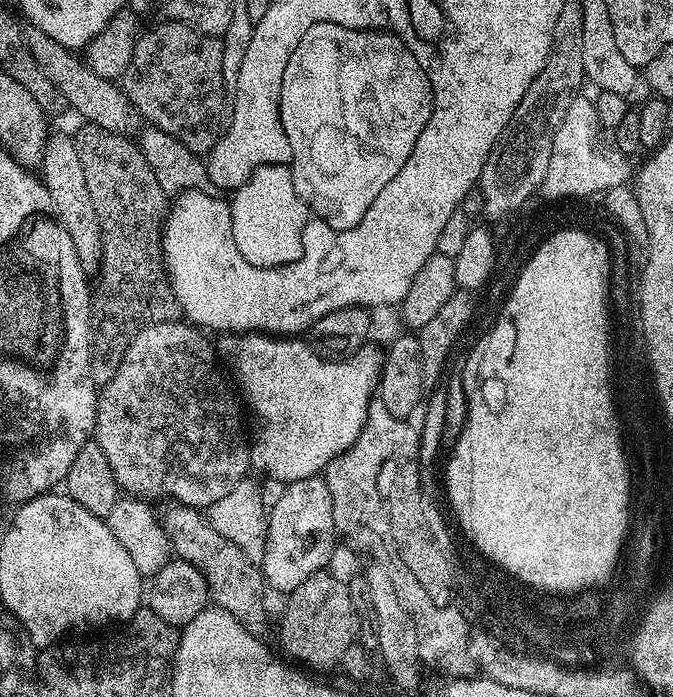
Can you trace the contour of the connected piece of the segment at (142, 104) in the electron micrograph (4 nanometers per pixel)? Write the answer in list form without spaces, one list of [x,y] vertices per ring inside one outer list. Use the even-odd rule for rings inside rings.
[[[176,20],[163,22],[157,28],[143,33],[136,41],[132,67],[126,70],[122,77],[122,87],[125,96],[133,109],[141,117],[148,119],[153,128],[162,130],[166,135],[178,138],[186,150],[197,154],[211,153],[212,148],[220,141],[222,121],[226,116],[226,85],[222,78],[223,43],[217,37],[208,36],[189,24],[179,24]]]

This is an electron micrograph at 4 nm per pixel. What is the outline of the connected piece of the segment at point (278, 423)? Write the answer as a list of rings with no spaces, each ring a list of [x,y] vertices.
[[[230,332],[230,333],[221,335],[219,337],[219,340],[218,340],[219,359],[223,361],[223,363],[227,365],[227,367],[228,367],[228,364],[230,367],[232,367],[233,373],[231,372],[231,375],[234,377],[234,380],[235,380],[234,375],[236,375],[236,380],[238,383],[240,383],[240,388],[238,387],[239,395],[242,397],[243,403],[246,405],[246,408],[247,408],[246,403],[248,403],[248,408],[250,411],[252,411],[253,418],[256,419],[256,433],[254,433],[253,436],[251,433],[250,447],[248,449],[248,459],[250,461],[251,467],[255,469],[255,471],[257,468],[257,470],[262,472],[261,474],[263,474],[265,477],[268,477],[270,479],[285,480],[287,482],[291,482],[293,480],[301,480],[302,478],[310,478],[311,476],[323,473],[324,469],[327,468],[329,462],[332,461],[333,458],[335,458],[335,456],[345,452],[348,449],[348,447],[350,447],[350,445],[352,445],[352,443],[354,443],[354,441],[356,441],[356,439],[360,437],[360,431],[362,430],[362,426],[364,425],[364,423],[366,422],[366,418],[368,417],[368,407],[370,407],[370,405],[373,404],[374,397],[377,395],[378,389],[380,387],[380,371],[384,369],[384,356],[382,355],[381,349],[379,352],[379,350],[376,348],[371,348],[371,346],[365,346],[363,348],[359,348],[359,350],[356,351],[355,354],[347,358],[325,358],[323,356],[319,356],[316,353],[316,351],[312,349],[312,346],[311,344],[308,343],[307,339],[304,339],[304,338],[281,338],[278,336],[273,336],[267,332],[242,332],[242,333]]]

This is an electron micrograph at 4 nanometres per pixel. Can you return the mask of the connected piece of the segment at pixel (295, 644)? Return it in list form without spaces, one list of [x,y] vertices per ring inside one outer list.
[[[321,570],[306,578],[287,597],[288,605],[280,616],[280,640],[285,650],[316,672],[328,672],[335,664],[337,667],[346,650],[357,643],[356,635],[360,632],[360,612],[351,600],[347,583],[330,573]]]

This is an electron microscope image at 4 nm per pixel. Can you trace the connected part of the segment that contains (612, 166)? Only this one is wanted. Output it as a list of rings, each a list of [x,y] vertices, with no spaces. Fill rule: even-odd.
[[[578,94],[570,102],[570,110],[566,110],[566,118],[562,118],[562,126],[554,134],[551,169],[548,171],[547,188],[549,195],[557,196],[570,192],[590,192],[608,185],[625,184],[626,169],[622,166],[622,156],[609,150],[604,140],[600,141],[602,129],[596,113],[596,102],[591,95]]]

